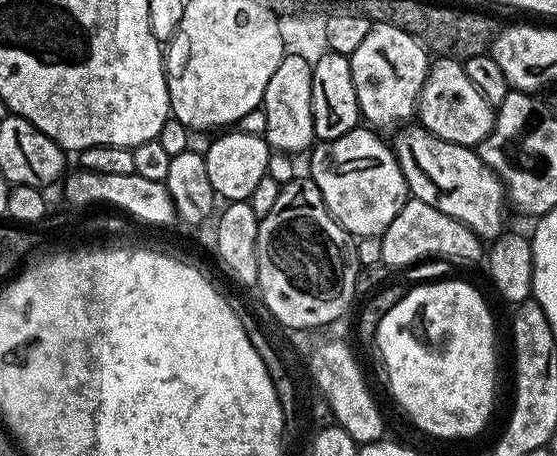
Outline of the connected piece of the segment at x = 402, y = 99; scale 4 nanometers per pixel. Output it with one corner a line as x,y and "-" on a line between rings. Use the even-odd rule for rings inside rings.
375,24
372,25
369,36
361,40
357,52
349,57
353,88
357,92
359,113
364,123
375,128
398,127
410,123
416,117
419,97
432,64
427,47
418,38
389,24

